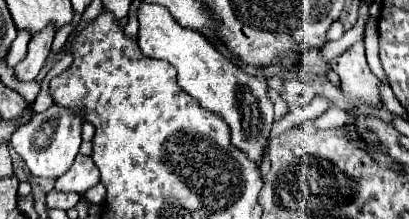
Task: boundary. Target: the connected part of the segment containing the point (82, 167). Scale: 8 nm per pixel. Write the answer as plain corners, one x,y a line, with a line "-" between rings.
78,154
72,168
56,180
54,190
84,194
88,188
96,186
98,182
100,182
100,172
94,166
92,158
84,156
84,154

